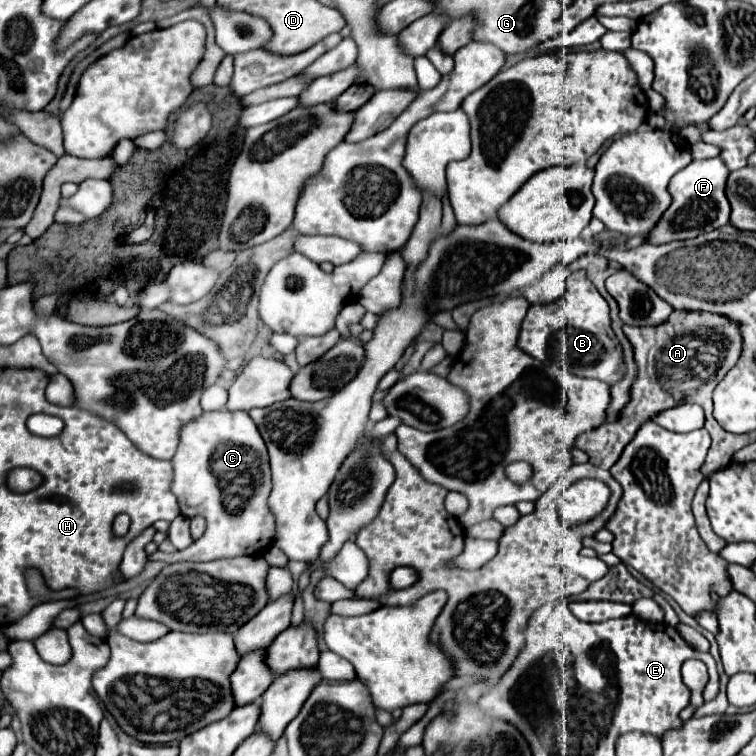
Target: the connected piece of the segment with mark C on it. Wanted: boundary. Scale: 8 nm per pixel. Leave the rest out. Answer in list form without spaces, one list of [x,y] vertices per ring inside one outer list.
[[[213,411],[203,413],[197,421],[191,421],[181,431],[181,443],[177,447],[173,463],[173,483],[171,489],[179,501],[181,515],[195,517],[201,515],[207,521],[207,529],[199,541],[189,545],[179,553],[155,553],[149,559],[159,559],[167,565],[181,563],[181,561],[215,561],[239,555],[255,555],[265,553],[275,537],[275,517],[267,505],[267,497],[271,493],[271,469],[269,469],[269,455],[263,437],[259,435],[253,419],[245,411]]]

